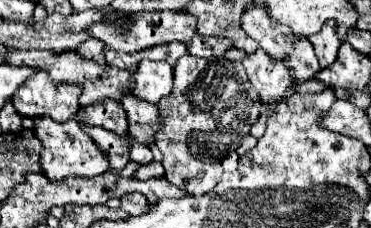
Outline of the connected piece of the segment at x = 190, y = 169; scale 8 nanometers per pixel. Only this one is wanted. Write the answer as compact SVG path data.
M184 55L174 69L174 89L158 103L158 109L164 121L177 121L171 125L166 123L156 135L156 145L164 155L164 177L192 195L204 195L214 189L222 159L250 133L264 105L258 101L258 91L252 89L240 61Z

